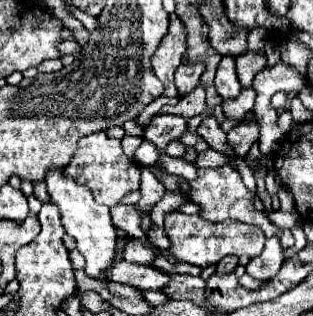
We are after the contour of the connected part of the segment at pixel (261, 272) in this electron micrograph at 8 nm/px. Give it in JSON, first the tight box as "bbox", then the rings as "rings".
{"bbox":[245,237,281,281],"rings":[[[279,237],[267,239],[263,253],[259,257],[251,259],[245,269],[253,279],[259,279],[259,281],[269,281],[271,277],[275,277],[275,273],[279,273],[279,269],[281,269]]]}

